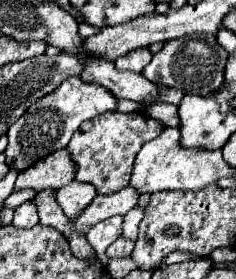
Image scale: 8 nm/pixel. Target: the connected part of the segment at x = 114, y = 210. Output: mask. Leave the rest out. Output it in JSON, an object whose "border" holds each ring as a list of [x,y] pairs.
{"border":[[[126,186],[124,190],[116,192],[116,194],[108,194],[108,196],[96,196],[92,200],[92,204],[88,204],[76,218],[72,218],[72,226],[78,234],[86,234],[94,224],[112,218],[112,216],[124,216],[128,214],[138,202],[136,190],[132,190],[132,186]]]}

